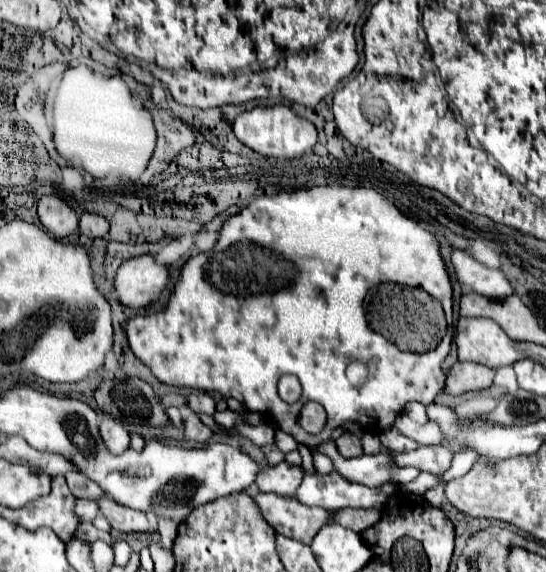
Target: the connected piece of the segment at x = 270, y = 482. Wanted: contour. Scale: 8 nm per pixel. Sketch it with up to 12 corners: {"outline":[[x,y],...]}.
{"outline":[[287,461],[257,475],[263,493],[293,499],[305,469]]}

